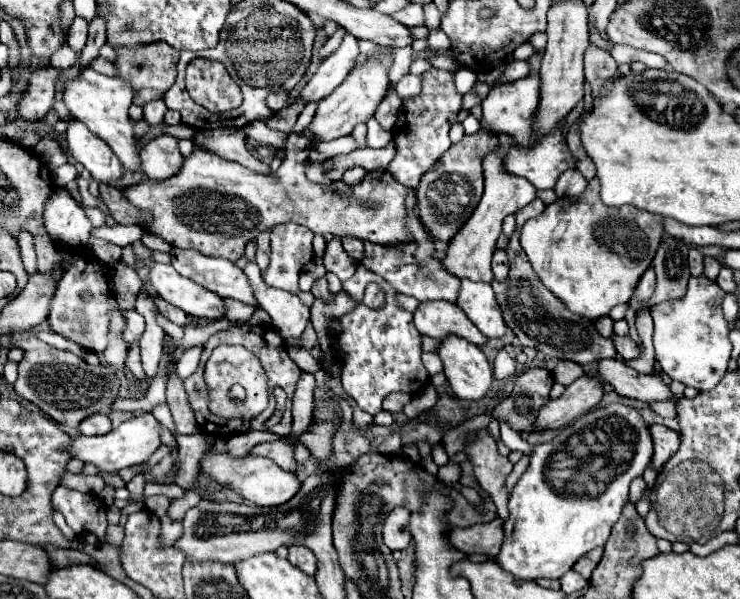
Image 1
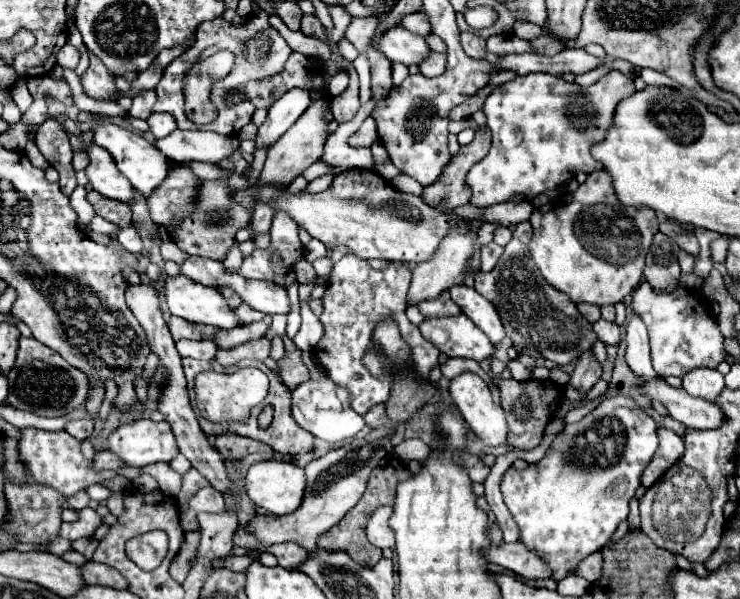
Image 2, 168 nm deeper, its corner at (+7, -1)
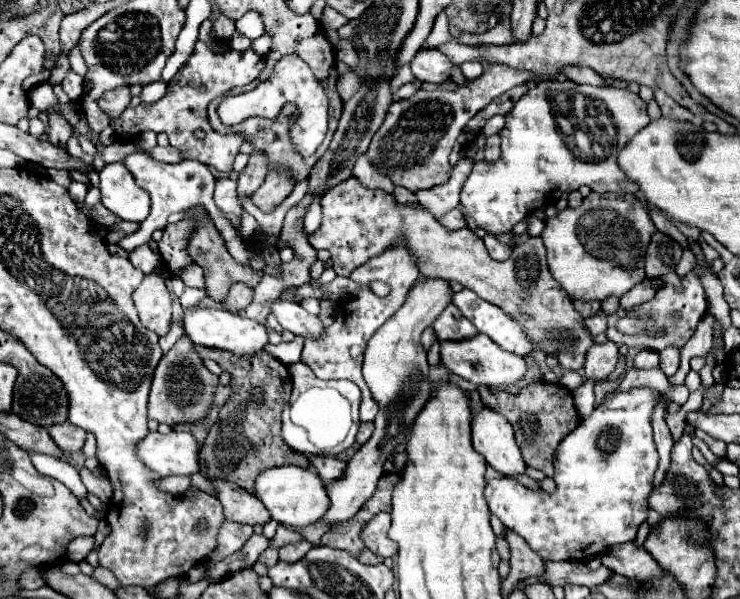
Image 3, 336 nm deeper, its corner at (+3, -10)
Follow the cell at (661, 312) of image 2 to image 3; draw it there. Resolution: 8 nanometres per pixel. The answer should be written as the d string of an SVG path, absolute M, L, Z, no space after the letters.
M666 347L660 351L660 369L672 377L680 367L680 349L678 347Z

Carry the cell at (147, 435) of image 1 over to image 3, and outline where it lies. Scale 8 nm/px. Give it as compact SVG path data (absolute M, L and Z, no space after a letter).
M172 429L166 435L150 431L138 441L136 455L160 477L192 475L198 471L198 443L186 431Z

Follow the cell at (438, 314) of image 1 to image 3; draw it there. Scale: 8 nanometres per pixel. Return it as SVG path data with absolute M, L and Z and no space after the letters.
M482 333L462 341L440 341L440 359L452 373L472 381L474 385L488 385L488 387L512 385L526 373L524 357L504 351L488 335L482 335Z

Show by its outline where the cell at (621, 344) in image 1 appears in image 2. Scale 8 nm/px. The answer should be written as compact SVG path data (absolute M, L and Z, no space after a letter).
M600 318L598 322L592 324L592 328L604 344L618 344L620 342L620 328L616 322L606 322Z

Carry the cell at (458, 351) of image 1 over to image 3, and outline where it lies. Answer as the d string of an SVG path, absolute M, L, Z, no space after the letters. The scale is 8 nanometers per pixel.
M482 407L472 419L472 445L486 459L488 465L492 465L496 471L500 471L506 477L516 477L526 469L526 463L520 455L520 447L516 445L514 439L514 429L510 427L510 423L506 423L504 415L500 415L490 407Z

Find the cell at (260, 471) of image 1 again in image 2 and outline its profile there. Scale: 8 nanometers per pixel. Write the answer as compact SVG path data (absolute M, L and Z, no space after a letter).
M264 460L264 462L256 462L250 466L250 470L246 474L246 490L248 490L250 500L256 506L268 510L274 516L284 516L284 514L290 514L292 510L300 508L304 490L306 490L306 476L304 476L304 470L296 464Z

